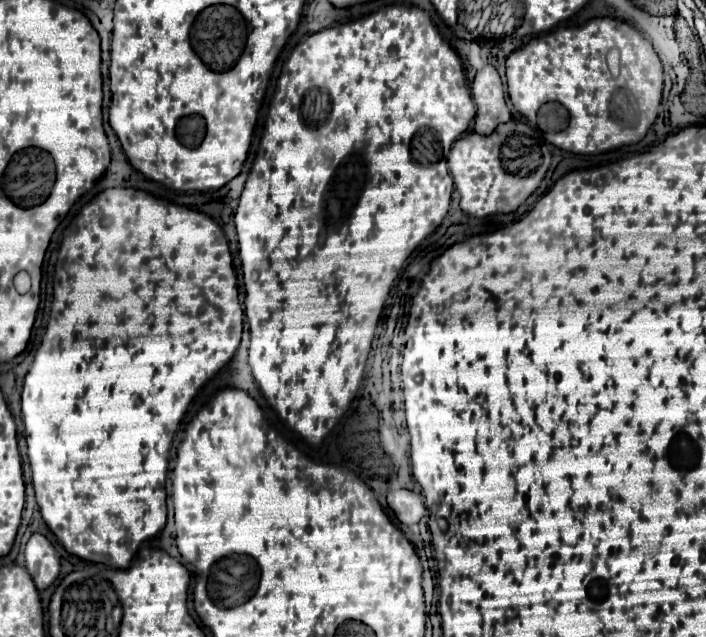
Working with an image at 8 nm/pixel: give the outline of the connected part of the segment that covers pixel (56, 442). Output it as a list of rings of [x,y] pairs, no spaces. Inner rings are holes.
[[[110,188],[100,192],[82,212],[76,216],[74,232],[68,232],[60,246],[60,262],[54,270],[54,300],[50,322],[46,334],[36,352],[32,368],[26,374],[22,390],[22,416],[26,426],[28,458],[32,466],[32,482],[36,492],[36,502],[40,506],[42,518],[64,548],[88,562],[108,564],[110,568],[128,568],[138,546],[156,536],[166,524],[166,474],[168,474],[168,452],[172,446],[174,432],[196,396],[196,392],[234,356],[240,346],[243,331],[244,310],[238,300],[236,274],[232,268],[232,256],[228,240],[222,228],[206,214],[176,206],[175,203],[157,198],[144,190],[134,188]],[[108,218],[110,224],[104,226],[102,220]],[[102,300],[112,300],[112,320],[108,312],[100,306]]]

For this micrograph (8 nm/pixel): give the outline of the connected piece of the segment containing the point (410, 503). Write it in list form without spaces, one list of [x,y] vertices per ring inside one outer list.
[[[406,488],[390,492],[388,506],[394,510],[396,518],[406,526],[420,522],[420,518],[426,516],[426,506],[424,506],[422,496],[412,492],[412,490],[406,490]]]

